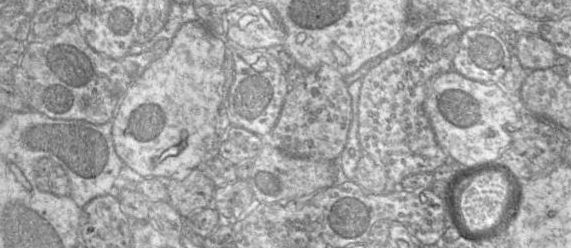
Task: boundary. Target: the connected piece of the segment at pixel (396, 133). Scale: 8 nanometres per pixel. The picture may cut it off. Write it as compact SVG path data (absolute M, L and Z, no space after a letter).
M454 22L439 23L428 27L406 49L383 59L362 78L358 100L358 136L364 153L381 165L389 179L396 184L409 175L433 173L449 157L436 140L423 104L431 81L439 74L453 69L453 59L459 49L463 29Z

